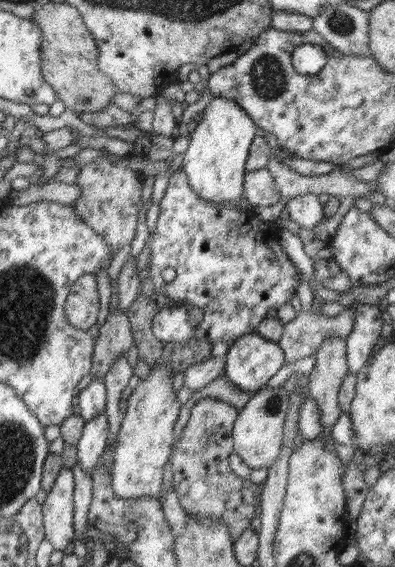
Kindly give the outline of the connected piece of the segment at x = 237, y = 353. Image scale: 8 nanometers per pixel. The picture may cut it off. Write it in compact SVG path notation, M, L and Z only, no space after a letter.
M255 333L241 335L229 346L224 375L243 392L254 395L284 364L283 349Z

